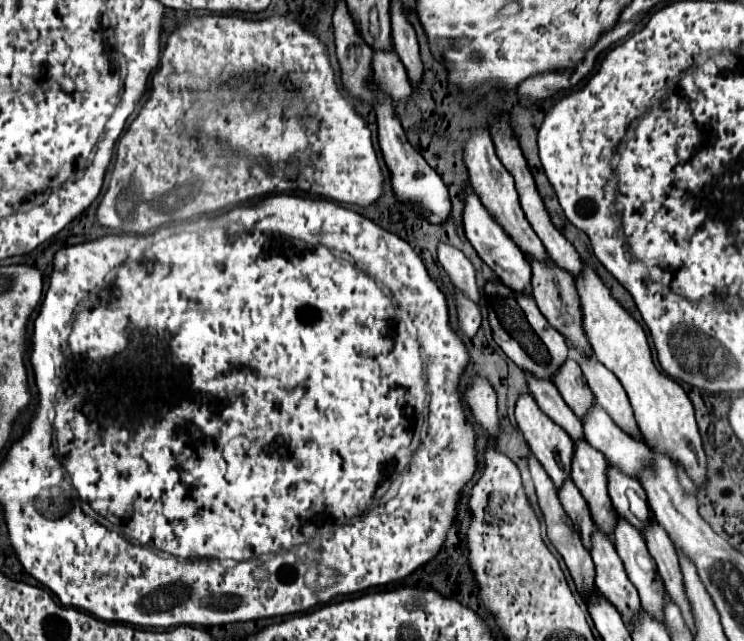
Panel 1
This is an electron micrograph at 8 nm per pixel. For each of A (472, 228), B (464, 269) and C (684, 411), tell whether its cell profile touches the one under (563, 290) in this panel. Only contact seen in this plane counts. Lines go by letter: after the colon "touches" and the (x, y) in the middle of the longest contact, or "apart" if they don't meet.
A: touches (529, 267)
B: apart
C: touches (581, 318)

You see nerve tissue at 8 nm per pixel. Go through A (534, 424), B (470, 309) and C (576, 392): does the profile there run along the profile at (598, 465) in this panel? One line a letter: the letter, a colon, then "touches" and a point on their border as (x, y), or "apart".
A: touches (571, 461)
B: apart
C: apart

